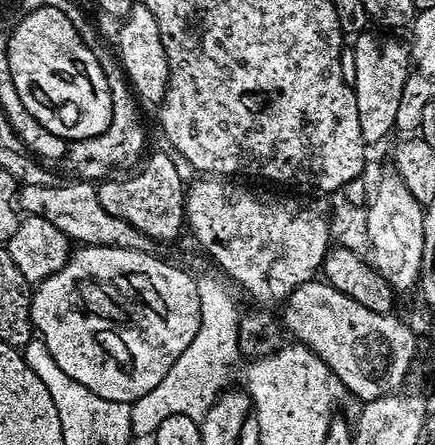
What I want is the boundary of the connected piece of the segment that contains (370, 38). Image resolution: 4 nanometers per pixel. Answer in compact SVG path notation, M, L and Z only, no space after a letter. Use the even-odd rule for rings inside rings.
M366 31L353 39L352 78L355 105L358 109L358 124L365 145L372 146L384 139L395 129L399 99L402 86L409 76L410 52L386 34ZM380 35L384 36L380 36Z

